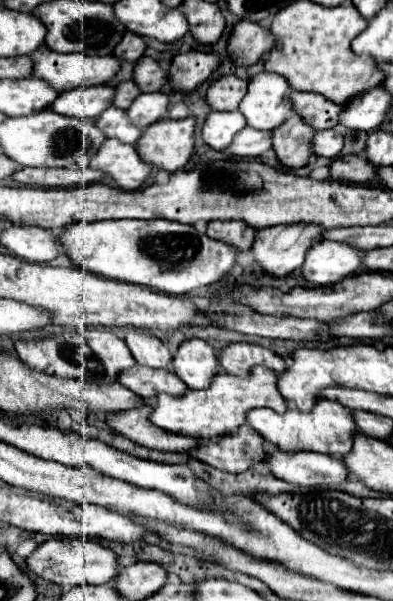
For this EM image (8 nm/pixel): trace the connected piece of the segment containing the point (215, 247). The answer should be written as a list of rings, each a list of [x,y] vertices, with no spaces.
[[[120,219],[98,223],[76,223],[60,233],[66,255],[82,269],[124,283],[144,285],[168,295],[186,295],[204,285],[220,283],[236,265],[238,251],[198,233],[192,225],[166,219]]]

